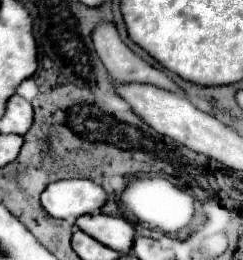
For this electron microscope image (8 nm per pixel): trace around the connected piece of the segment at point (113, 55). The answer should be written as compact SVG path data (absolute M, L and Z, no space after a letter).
M111 22L93 32L93 46L115 84L151 84L169 92L183 92L165 72L139 58L121 38Z

